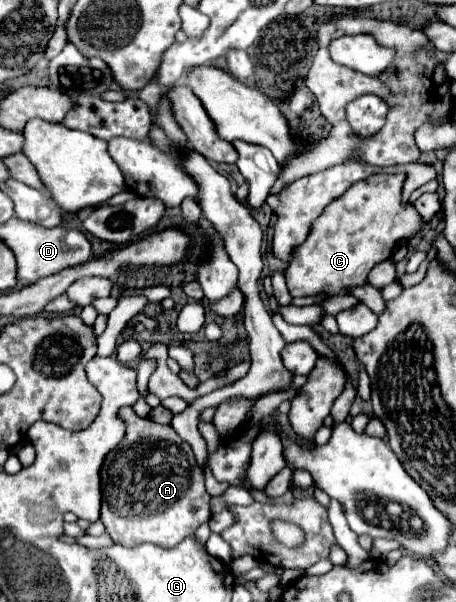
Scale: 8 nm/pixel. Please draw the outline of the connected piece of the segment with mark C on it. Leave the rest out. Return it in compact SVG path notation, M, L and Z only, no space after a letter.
M374 174L352 184L344 196L334 200L322 216L312 224L308 240L294 250L294 256L284 272L292 296L314 296L318 292L346 294L348 288L362 286L368 272L392 256L400 238L414 238L424 220L416 208L402 206L404 174Z

